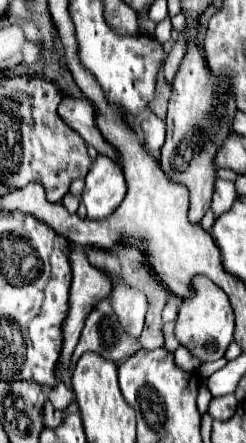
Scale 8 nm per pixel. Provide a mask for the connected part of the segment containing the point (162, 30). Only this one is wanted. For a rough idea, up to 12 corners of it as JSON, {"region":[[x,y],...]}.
{"region":[[167,17],[156,25],[154,37],[163,44],[171,39],[172,23]]}

